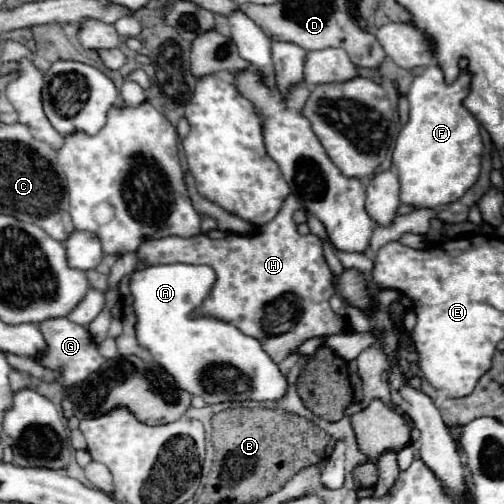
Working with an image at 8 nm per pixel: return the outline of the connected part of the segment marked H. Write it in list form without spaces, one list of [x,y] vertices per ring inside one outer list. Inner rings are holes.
[[[289,196],[277,218],[265,226],[257,226],[257,234],[249,238],[241,238],[239,234],[229,234],[221,240],[213,240],[207,234],[191,238],[151,238],[145,240],[135,254],[139,262],[145,262],[147,266],[175,262],[211,266],[217,280],[203,304],[195,308],[193,318],[209,316],[233,324],[243,334],[259,340],[263,350],[279,364],[313,336],[345,332],[345,320],[329,306],[335,284],[323,256],[323,242],[315,234],[301,236],[297,232],[297,224],[293,222],[293,212],[297,208],[299,202]]]

